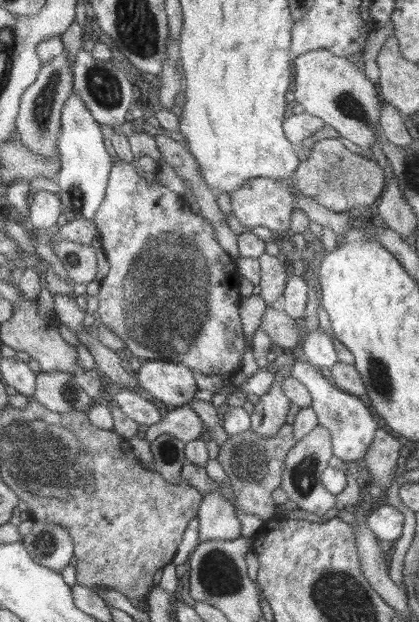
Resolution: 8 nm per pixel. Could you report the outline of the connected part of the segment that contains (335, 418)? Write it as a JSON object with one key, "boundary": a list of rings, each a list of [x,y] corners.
{"boundary":[[[294,362],[291,368],[291,376],[308,389],[312,397],[311,407],[318,417],[318,425],[327,428],[331,433],[332,452],[335,457],[345,461],[357,462],[363,460],[369,444],[373,442],[378,425],[369,409],[356,395],[344,392],[341,388],[333,386],[332,382],[323,377],[318,369],[308,362]]]}

